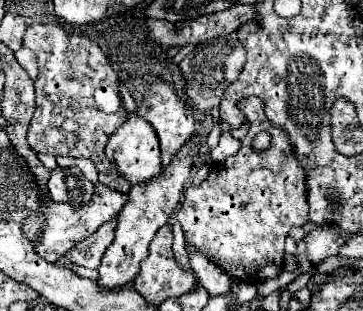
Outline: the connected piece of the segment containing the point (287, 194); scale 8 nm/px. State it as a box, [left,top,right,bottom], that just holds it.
[177,99,309,285]

